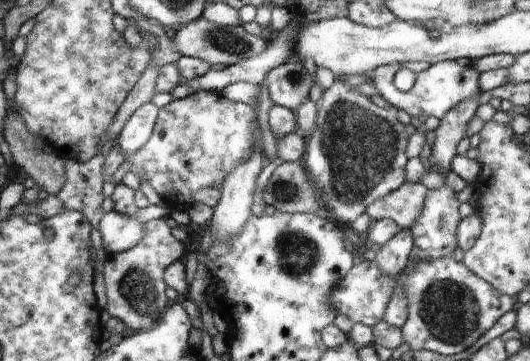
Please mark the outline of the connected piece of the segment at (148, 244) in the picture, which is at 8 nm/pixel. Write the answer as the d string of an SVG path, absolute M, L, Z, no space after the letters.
M160 219L156 221L148 221L143 225L144 235L133 248L129 250L108 254L104 264L104 281L107 295L107 305L105 306L108 315L120 319L125 323L129 331L145 332L146 330L156 327L165 317L166 310L171 305L170 300L166 297L166 282L163 278L165 269L176 260L180 260L185 255L183 242L179 242L170 233L170 226L173 223L165 221L162 223Z

